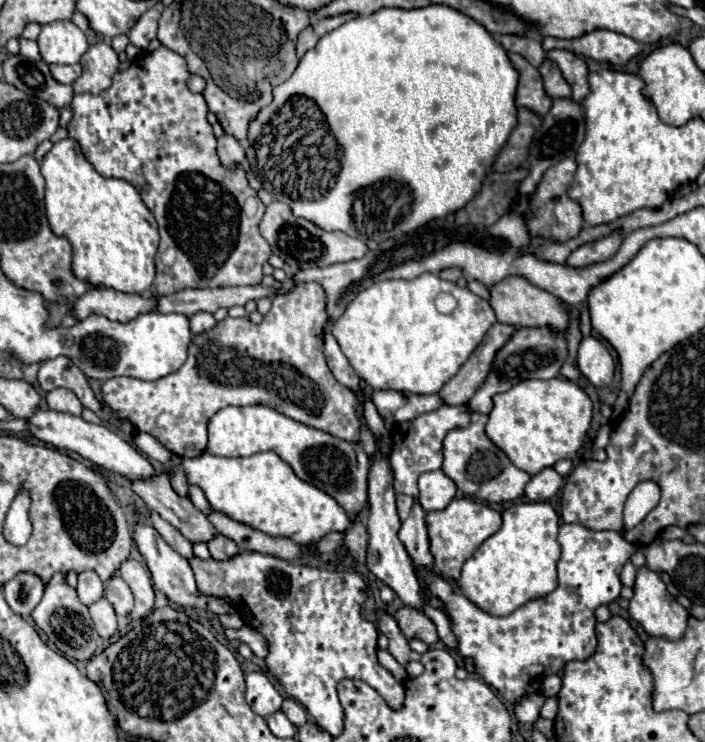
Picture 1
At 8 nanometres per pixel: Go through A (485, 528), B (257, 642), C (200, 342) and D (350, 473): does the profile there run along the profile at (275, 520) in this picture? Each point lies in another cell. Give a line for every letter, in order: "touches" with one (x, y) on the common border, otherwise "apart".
A: apart
B: apart
C: touches (194, 457)
D: touches (293, 473)

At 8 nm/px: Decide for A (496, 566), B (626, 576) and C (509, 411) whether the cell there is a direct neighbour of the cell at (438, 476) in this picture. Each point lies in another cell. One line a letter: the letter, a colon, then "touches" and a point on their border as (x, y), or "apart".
A: apart
B: apart
C: apart

